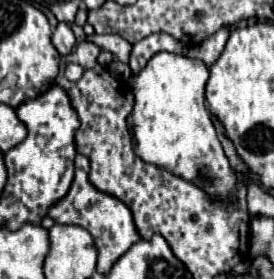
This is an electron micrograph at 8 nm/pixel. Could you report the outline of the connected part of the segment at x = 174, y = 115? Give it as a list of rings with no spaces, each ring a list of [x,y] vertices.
[[[172,52],[154,54],[146,66],[132,76],[134,108],[128,116],[128,124],[132,126],[136,154],[144,162],[170,170],[220,200],[232,200],[236,176],[204,104],[208,76],[208,66],[198,58]]]

